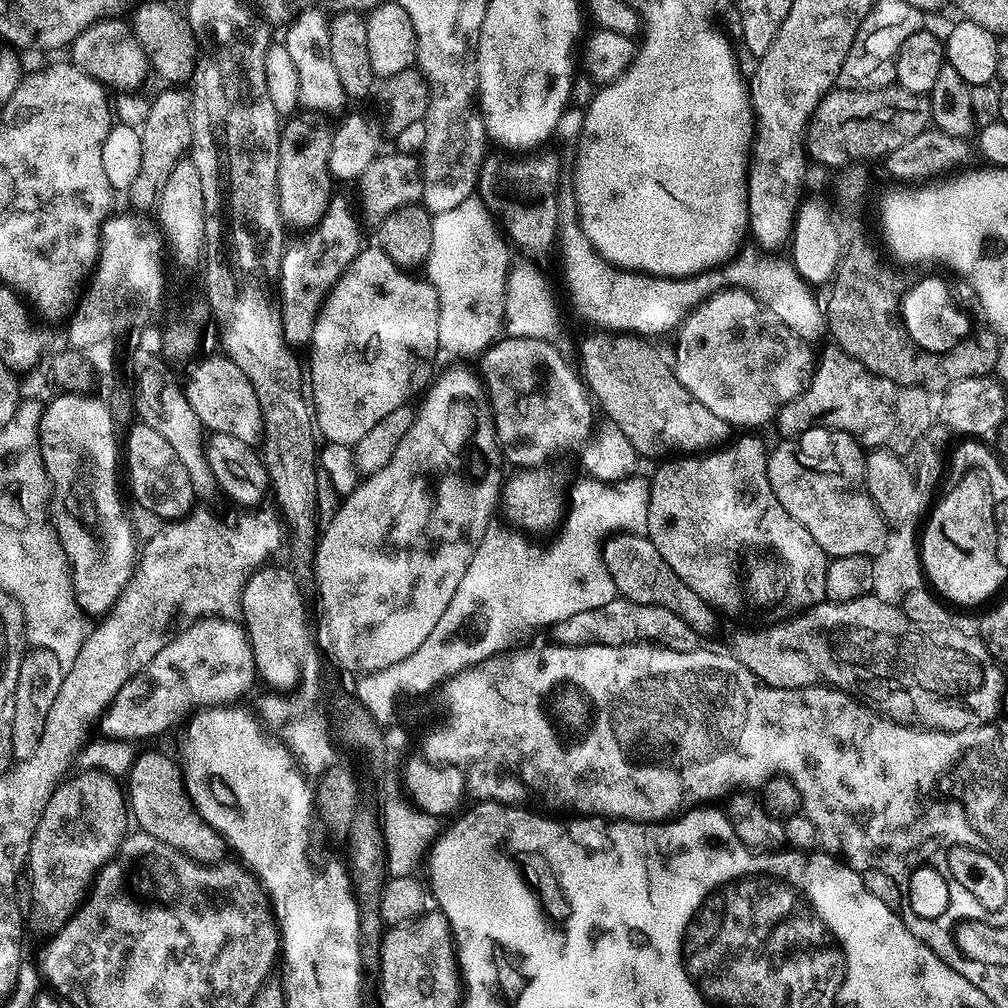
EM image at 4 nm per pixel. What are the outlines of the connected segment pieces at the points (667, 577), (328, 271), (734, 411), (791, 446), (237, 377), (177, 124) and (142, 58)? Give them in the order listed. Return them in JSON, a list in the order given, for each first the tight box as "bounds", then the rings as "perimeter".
[{"bounds":[602,535,718,638],"perimeter":[[[613,535],[604,542],[602,551],[604,553],[604,564],[608,567],[610,578],[614,582],[617,593],[623,599],[646,606],[663,606],[666,610],[674,610],[674,614],[678,614],[678,618],[682,618],[682,622],[686,622],[686,626],[690,626],[690,630],[694,630],[702,638],[708,638],[708,636],[715,634],[716,620],[718,621],[716,609],[711,608],[702,598],[698,598],[698,594],[694,594],[694,590],[690,590],[690,586],[686,586],[686,582],[682,582],[678,578],[678,574],[674,574],[674,570],[670,570],[666,558],[662,558],[662,554],[658,554],[654,542],[648,539],[647,535]]]},{"bounds":[278,195,362,345],"perimeter":[[[333,195],[328,202],[328,209],[320,223],[307,233],[308,238],[297,248],[289,247],[284,253],[278,281],[278,299],[284,336],[289,344],[307,345],[312,338],[312,328],[316,325],[316,316],[328,292],[336,284],[341,273],[350,266],[350,262],[362,247],[359,230],[361,223],[342,197]]]},{"bounds":[674,286,814,430],"perimeter":[[[731,286],[716,292],[713,296],[708,297],[685,315],[682,323],[679,325],[676,336],[676,360],[674,359],[674,371],[678,382],[682,382],[682,386],[686,386],[686,390],[690,390],[690,394],[694,394],[694,398],[698,398],[698,402],[702,402],[702,406],[706,406],[713,414],[718,414],[718,418],[722,418],[729,426],[736,424],[740,430],[756,430],[759,424],[775,421],[776,412],[782,406],[786,406],[786,402],[790,402],[794,398],[801,396],[808,389],[808,384],[812,381],[814,375],[814,352],[812,356],[813,345],[809,341],[798,338],[798,334],[794,334],[790,330],[790,326],[786,326],[782,322],[782,318],[778,318],[778,314],[774,314],[769,308],[759,304],[743,288],[733,288]]]},{"bounds":[768,428,886,557],"perimeter":[[[811,428],[802,433],[801,436],[795,438],[784,438],[779,441],[781,444],[776,449],[768,452],[768,481],[774,490],[774,494],[778,498],[778,502],[782,502],[782,506],[786,510],[786,514],[790,514],[790,518],[794,518],[798,522],[802,522],[802,526],[806,526],[806,530],[810,530],[814,542],[818,542],[818,546],[822,546],[822,550],[828,557],[834,556],[867,556],[875,557],[879,553],[883,553],[886,548],[884,544],[884,532],[886,533],[886,525],[880,516],[880,511],[874,506],[874,502],[870,498],[870,494],[864,488],[864,458],[865,449],[850,434],[845,432],[833,432],[831,428]]]},{"bounds":[183,354,264,446],"perimeter":[[[223,354],[212,356],[192,379],[183,385],[190,406],[194,406],[194,414],[203,422],[209,433],[230,434],[230,438],[239,438],[241,442],[256,446],[261,443],[264,423],[262,410],[258,406],[258,394],[254,394],[254,386],[250,386],[250,378],[234,366],[234,362]]]},{"bounds":[126,90,192,213],"perimeter":[[[184,90],[168,91],[172,92],[157,94],[156,101],[148,108],[148,113],[147,108],[143,113],[144,125],[139,125],[138,128],[142,138],[142,167],[138,169],[138,178],[134,178],[134,186],[128,188],[126,199],[140,212],[151,213],[155,209],[174,166],[178,166],[178,162],[185,159],[192,146],[192,106],[189,93]]]},{"bounds":[70,18,150,93],"perimeter":[[[109,18],[100,20],[94,26],[87,28],[78,39],[70,45],[72,52],[71,67],[85,72],[92,80],[103,84],[105,89],[113,93],[139,93],[139,88],[150,77],[148,56],[143,46],[136,41],[132,33],[132,25],[127,19]]]}]

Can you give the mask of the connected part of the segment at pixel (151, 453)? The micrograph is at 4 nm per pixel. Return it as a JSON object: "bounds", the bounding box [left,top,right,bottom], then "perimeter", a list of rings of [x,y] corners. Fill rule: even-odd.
{"bounds":[128,423,198,522],"perimeter":[[[137,423],[137,428],[128,434],[128,482],[132,486],[132,496],[148,512],[153,512],[164,522],[180,520],[193,511],[198,497],[192,489],[190,474],[182,462],[178,462],[178,454],[174,454],[174,446],[158,434],[158,430],[150,430],[150,426]]]}

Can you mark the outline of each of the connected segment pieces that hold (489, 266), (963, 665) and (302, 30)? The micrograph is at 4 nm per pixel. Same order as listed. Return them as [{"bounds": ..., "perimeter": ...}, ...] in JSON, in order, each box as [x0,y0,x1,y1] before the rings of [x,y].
[{"bounds":[426,194,510,367],"perimeter":[[[473,194],[466,202],[454,206],[454,210],[432,217],[426,279],[435,290],[440,307],[440,351],[433,360],[437,367],[449,367],[459,361],[456,360],[459,356],[479,355],[499,339],[503,331],[504,290],[510,271],[507,243],[497,217],[479,195]]]},{"bounds":[734,594,1004,732],"perimeter":[[[876,594],[859,596],[857,600],[843,602],[825,602],[815,605],[811,610],[805,610],[795,618],[765,627],[764,632],[748,632],[736,640],[734,655],[740,663],[745,664],[762,684],[768,684],[772,688],[811,688],[816,685],[831,686],[848,693],[853,698],[859,698],[863,703],[873,707],[881,716],[895,720],[897,724],[907,724],[917,728],[926,728],[938,732],[957,732],[967,728],[977,728],[980,724],[991,724],[1001,715],[1000,699],[1004,696],[1004,676],[1001,665],[991,648],[979,635],[971,636],[960,628],[948,628],[949,626],[936,626],[931,630],[925,630],[921,625],[910,622],[906,614],[901,612],[895,603],[887,604],[879,600]]]},{"bounds":[282,11,349,117],"perimeter":[[[301,11],[287,25],[288,33],[282,36],[282,42],[286,46],[286,51],[290,53],[290,59],[294,61],[294,70],[298,70],[300,108],[308,112],[321,112],[324,116],[339,117],[345,111],[344,104],[347,105],[349,99],[342,90],[342,82],[334,70],[334,62],[330,62],[328,21],[329,17],[323,11]]]}]

